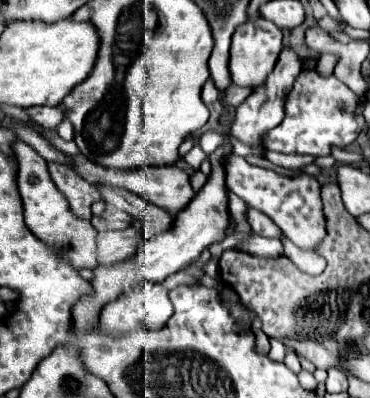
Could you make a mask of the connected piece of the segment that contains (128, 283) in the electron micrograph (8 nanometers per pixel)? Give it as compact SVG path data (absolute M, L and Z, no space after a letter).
M231 142L221 144L213 154L209 154L211 174L209 174L205 186L201 188L201 192L195 196L195 200L191 200L191 204L187 204L187 208L183 212L179 212L175 216L169 230L165 230L157 236L151 236L151 240L145 242L145 248L135 258L131 258L135 262L123 262L123 264L115 264L113 268L95 268L93 270L95 278L91 284L95 288L95 294L85 296L73 308L75 330L91 328L93 322L97 320L99 310L107 302L111 302L113 298L127 292L129 288L133 288L137 284L147 284L147 282L163 282L167 276L171 276L171 274L179 272L181 268L189 266L191 262L195 262L205 248L209 248L215 242L225 240L225 232L229 228L229 198L227 198L227 184L225 184L225 178L227 178L225 160L231 154L233 154Z

